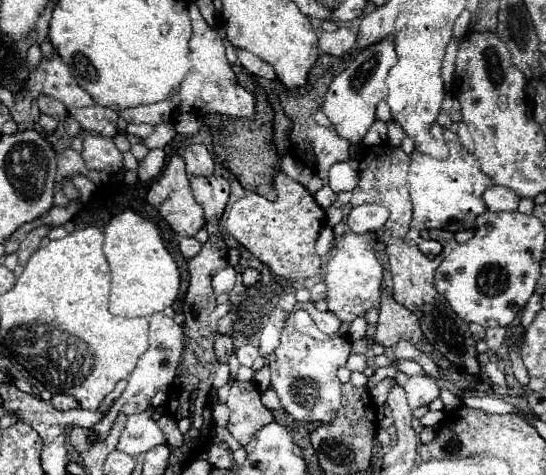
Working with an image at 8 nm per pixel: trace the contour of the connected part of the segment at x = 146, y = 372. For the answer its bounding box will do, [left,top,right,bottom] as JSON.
[91,313,183,439]

